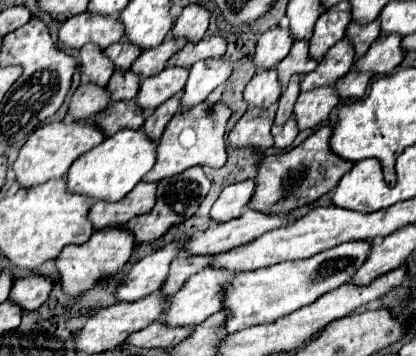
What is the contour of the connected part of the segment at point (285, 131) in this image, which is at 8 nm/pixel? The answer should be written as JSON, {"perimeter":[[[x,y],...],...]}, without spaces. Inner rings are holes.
{"perimeter":[[[290,116],[290,120],[286,120],[284,126],[274,126],[272,128],[274,146],[276,148],[288,148],[294,142],[294,138],[298,136],[298,132],[300,132],[300,128],[298,128],[294,116]]]}

